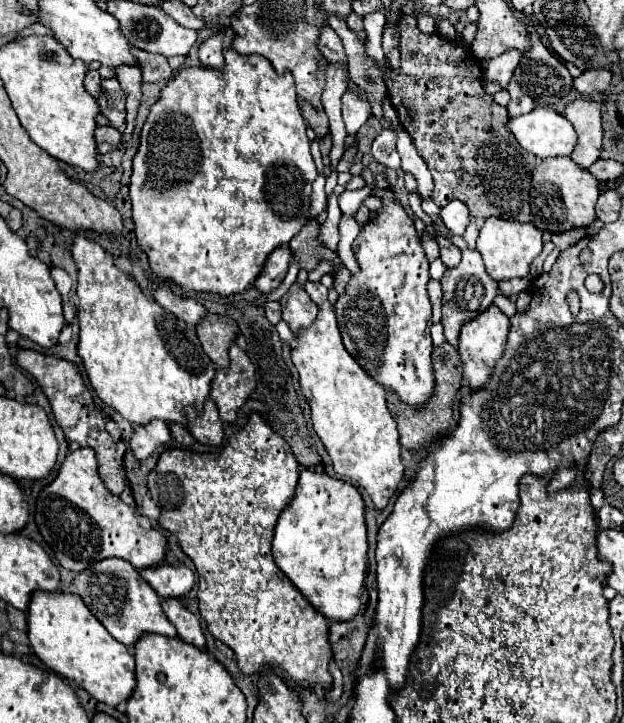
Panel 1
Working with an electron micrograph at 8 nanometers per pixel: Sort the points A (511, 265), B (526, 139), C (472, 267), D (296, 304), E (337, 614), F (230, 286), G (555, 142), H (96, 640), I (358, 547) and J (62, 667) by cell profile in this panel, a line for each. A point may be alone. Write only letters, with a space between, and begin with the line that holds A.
A
B G
C
D
E I
F
H J

